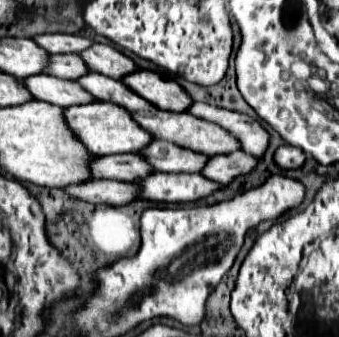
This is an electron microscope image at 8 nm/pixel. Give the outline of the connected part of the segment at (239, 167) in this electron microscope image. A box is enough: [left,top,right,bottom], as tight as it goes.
[202,150,258,184]

